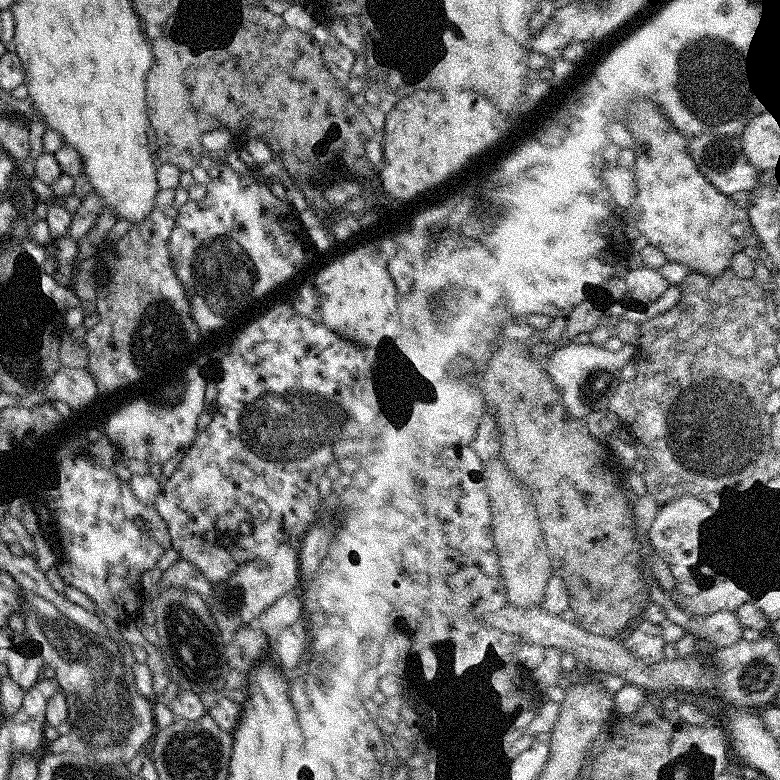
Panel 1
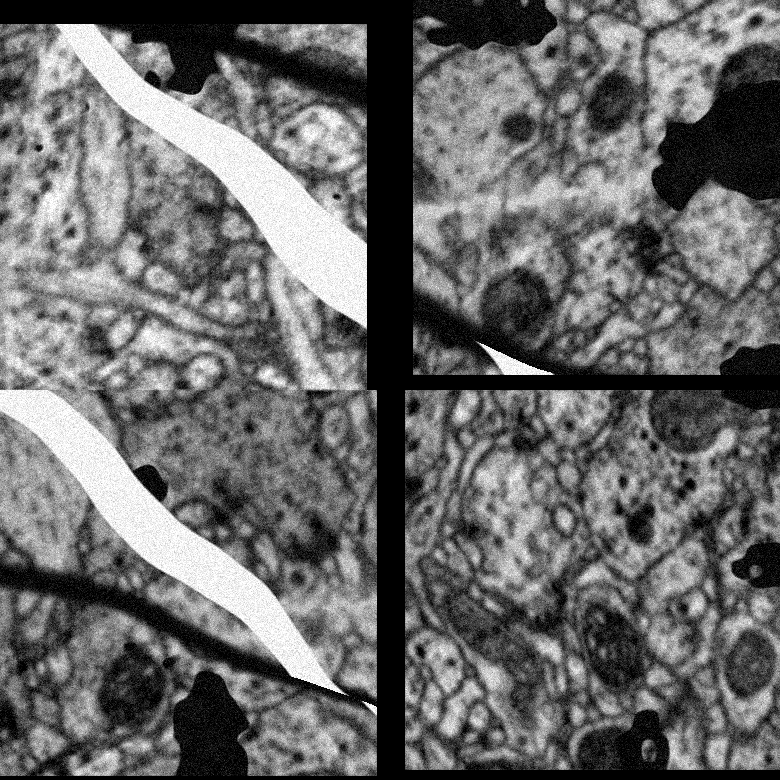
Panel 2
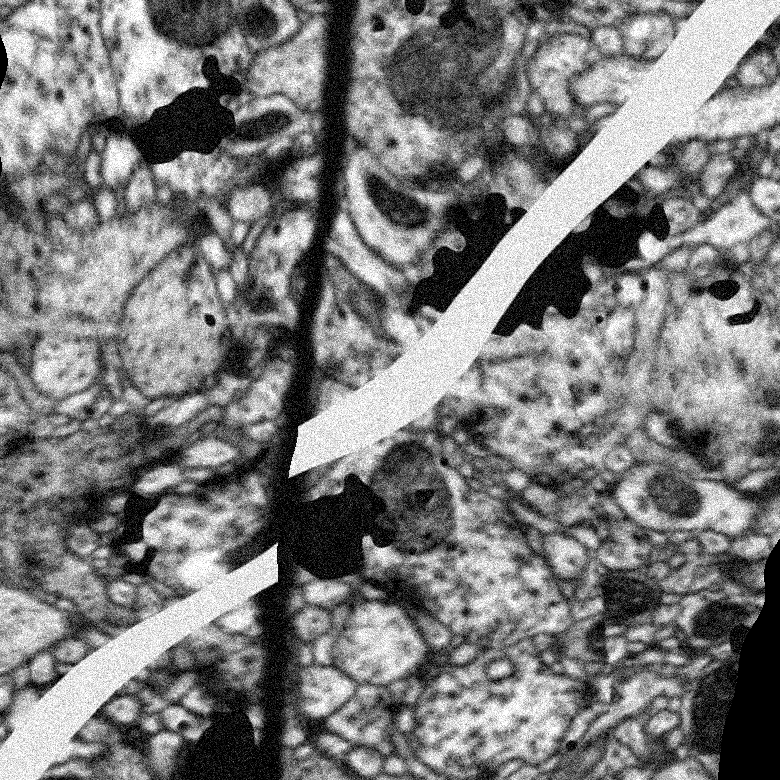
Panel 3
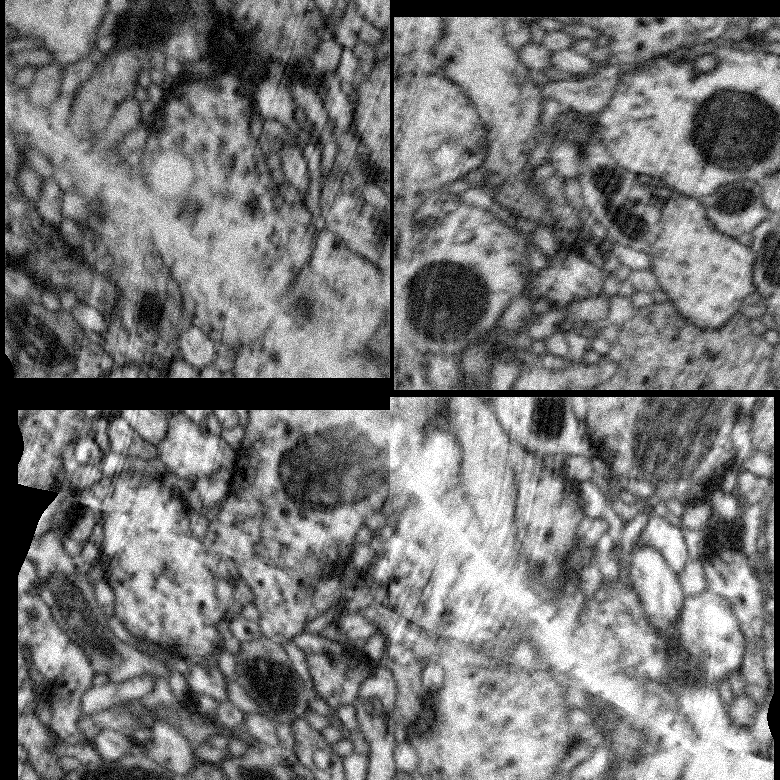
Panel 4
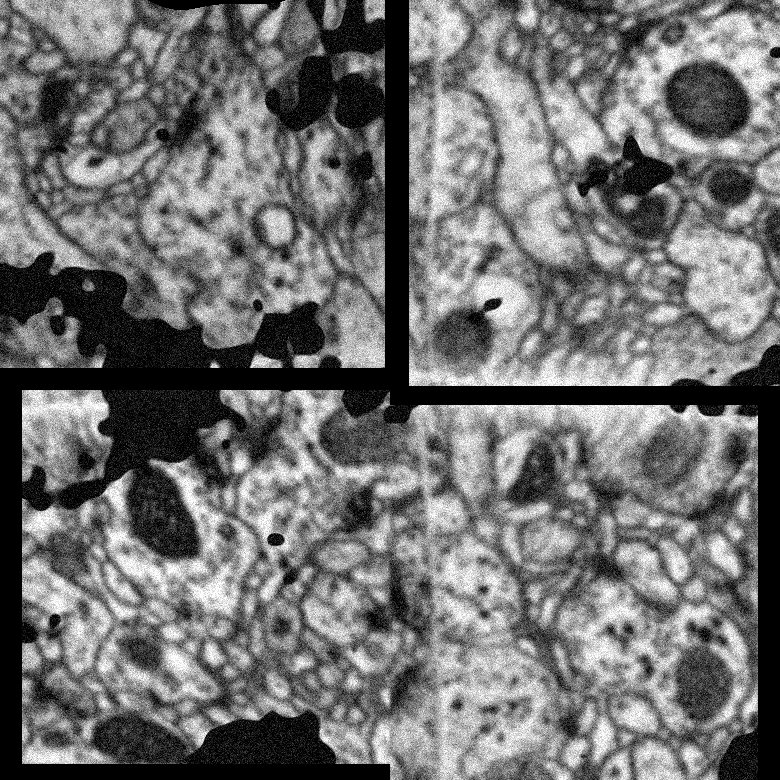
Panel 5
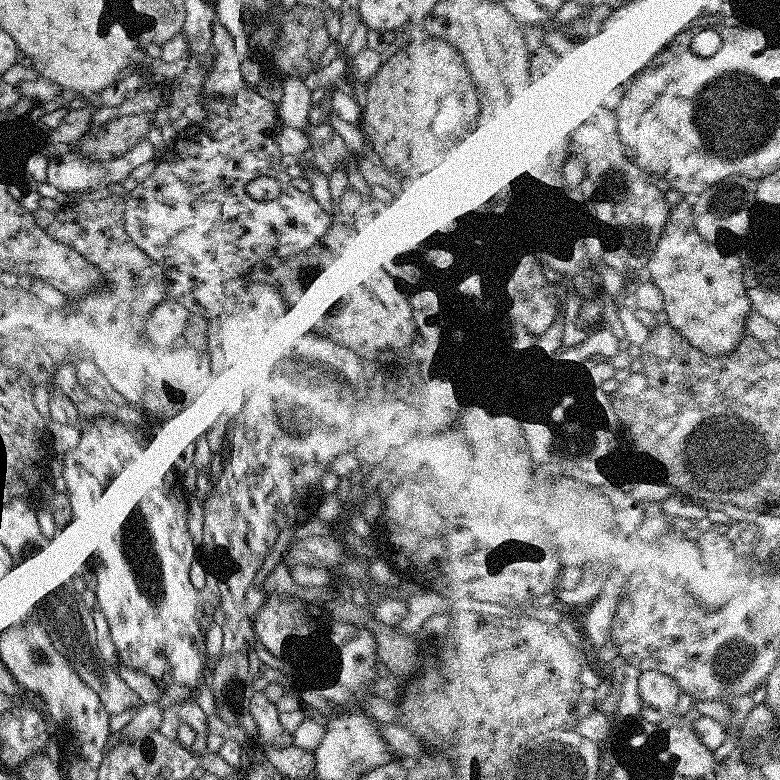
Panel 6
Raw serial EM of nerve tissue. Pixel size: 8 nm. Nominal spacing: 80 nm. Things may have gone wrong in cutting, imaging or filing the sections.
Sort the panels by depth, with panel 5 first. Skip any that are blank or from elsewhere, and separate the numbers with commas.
5, 6, 4, 3, 2, 1

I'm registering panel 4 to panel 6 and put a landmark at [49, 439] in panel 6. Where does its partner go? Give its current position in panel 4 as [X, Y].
[71, 477]

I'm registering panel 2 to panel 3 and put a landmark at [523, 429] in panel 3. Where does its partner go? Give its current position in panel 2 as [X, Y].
[5, 154]

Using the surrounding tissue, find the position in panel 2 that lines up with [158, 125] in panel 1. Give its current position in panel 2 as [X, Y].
[95, 532]

